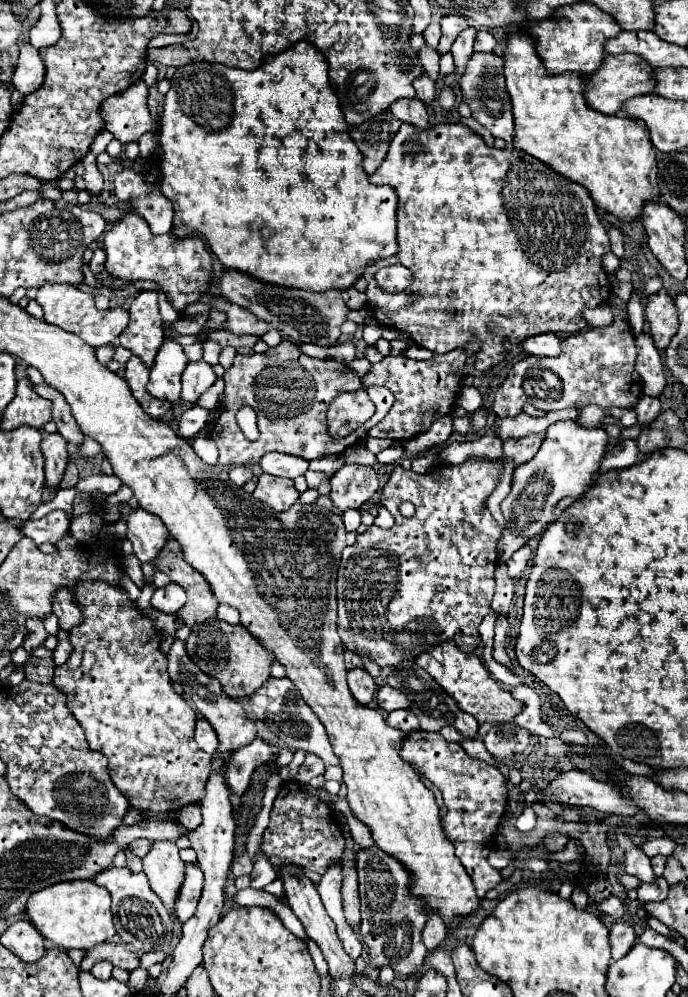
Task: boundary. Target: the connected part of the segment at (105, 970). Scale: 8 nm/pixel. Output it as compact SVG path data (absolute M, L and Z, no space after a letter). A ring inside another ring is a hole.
M99 961L99 963L93 965L91 973L101 981L109 981L111 979L111 969L113 969L113 965L109 961Z

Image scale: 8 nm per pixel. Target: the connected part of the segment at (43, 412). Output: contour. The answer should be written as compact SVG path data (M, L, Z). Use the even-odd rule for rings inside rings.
M23 377L17 381L15 397L7 405L1 421L1 429L17 429L19 425L31 425L31 427L43 427L51 419L51 403L47 399L41 399L33 391L33 383L29 377Z

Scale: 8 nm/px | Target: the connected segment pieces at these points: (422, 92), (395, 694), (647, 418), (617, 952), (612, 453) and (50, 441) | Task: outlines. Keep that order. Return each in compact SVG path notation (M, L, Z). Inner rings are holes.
M425 73L413 81L413 87L415 87L415 91L417 91L417 99L421 99L423 103L431 103L431 101L437 97L435 83L433 83Z
M389 685L379 687L379 691L377 691L377 703L379 703L379 707L385 709L385 711L393 711L393 709L405 709L405 707L409 707L407 697L405 697L401 691L397 691L397 689L389 687Z
M643 395L635 407L637 411L637 417L639 417L639 423L641 425L649 425L661 411L661 403L657 397L651 397L651 395Z
M617 921L611 925L611 955L613 959L621 959L635 945L635 931L629 923Z
M625 439L607 451L599 469L601 469L601 473L605 473L609 469L625 469L625 467L635 465L637 457L639 457L637 439Z
M45 429L41 431L41 451L45 457L45 475L47 475L47 485L57 489L57 483L63 477L65 463L67 463L67 441L59 433L47 433Z

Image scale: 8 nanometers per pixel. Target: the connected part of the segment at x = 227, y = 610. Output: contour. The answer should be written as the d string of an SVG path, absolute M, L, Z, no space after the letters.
M219 605L217 619L223 619L227 623L239 623L239 613L233 607L229 607L229 605Z

